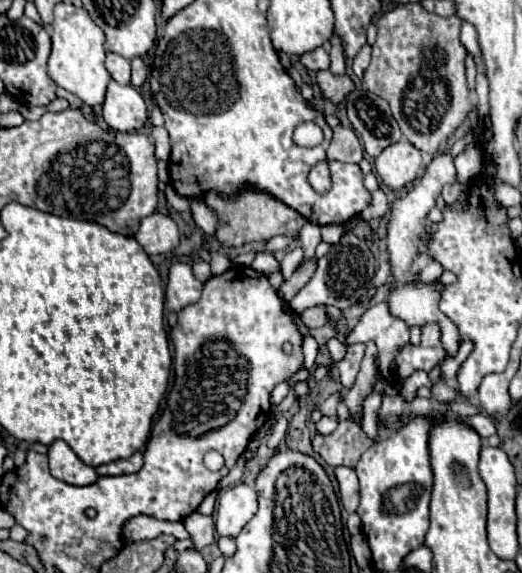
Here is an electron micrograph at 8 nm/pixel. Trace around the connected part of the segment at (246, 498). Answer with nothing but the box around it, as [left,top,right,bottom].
[215,483,257,537]

